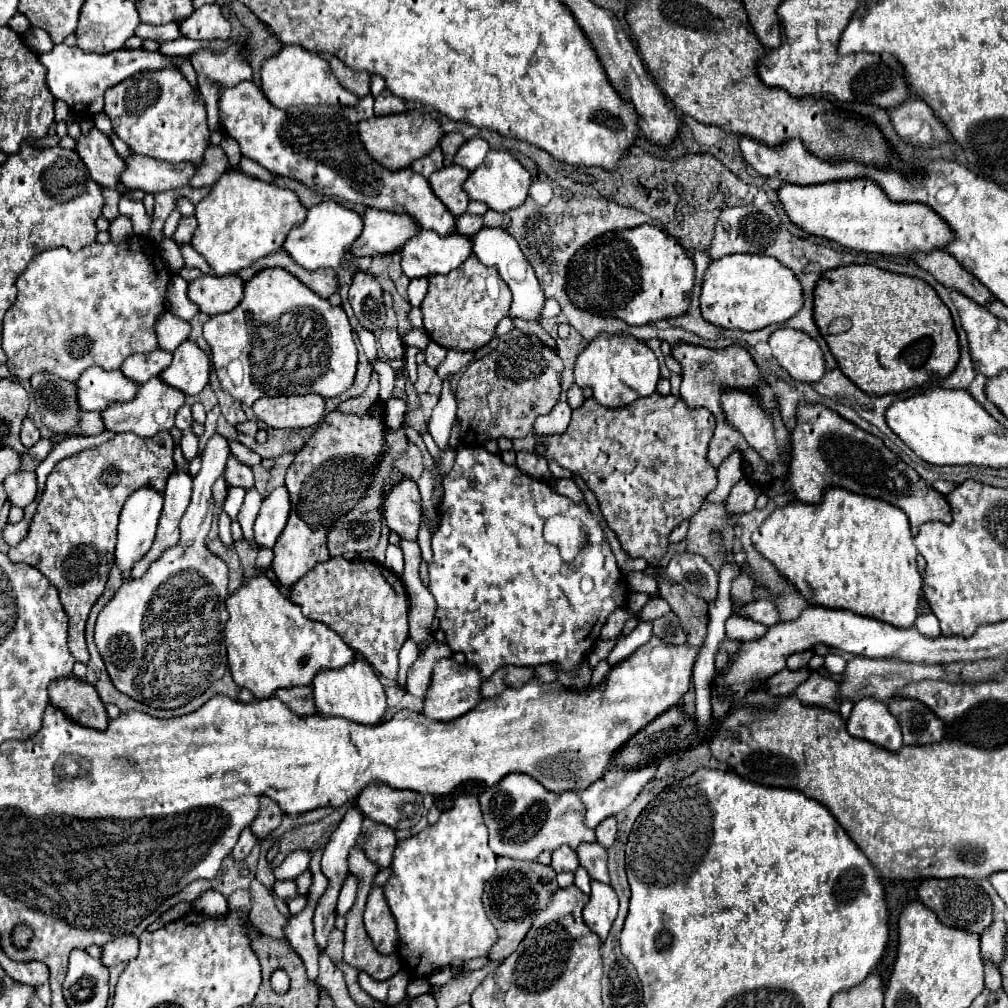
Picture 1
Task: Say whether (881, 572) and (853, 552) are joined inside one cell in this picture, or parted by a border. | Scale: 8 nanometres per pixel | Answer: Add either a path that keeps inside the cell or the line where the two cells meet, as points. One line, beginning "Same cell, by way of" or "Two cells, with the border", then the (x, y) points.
Same cell, by way of (871, 564)

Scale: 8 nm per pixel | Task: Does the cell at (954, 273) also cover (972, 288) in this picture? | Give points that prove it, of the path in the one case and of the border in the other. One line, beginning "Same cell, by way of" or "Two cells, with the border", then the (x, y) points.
Same cell, by way of (961, 281)

